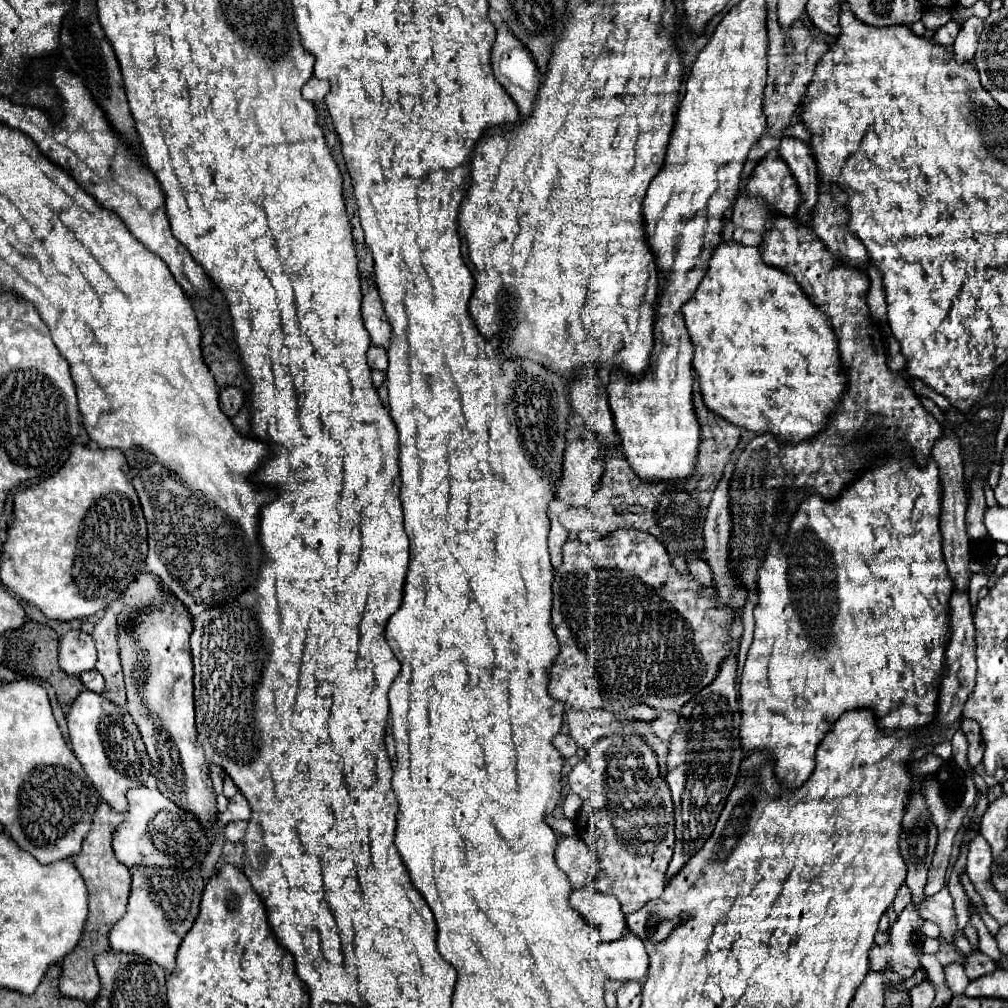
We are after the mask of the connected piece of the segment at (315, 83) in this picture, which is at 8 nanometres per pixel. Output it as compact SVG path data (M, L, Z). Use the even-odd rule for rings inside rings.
M312 76L302 88L302 96L306 100L310 100L310 102L320 102L328 94L328 90L330 90L330 82L328 80L318 80L316 76Z

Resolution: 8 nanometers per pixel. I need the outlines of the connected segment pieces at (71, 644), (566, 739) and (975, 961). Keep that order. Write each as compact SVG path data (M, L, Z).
M70 630L60 638L60 666L70 676L80 676L82 672L94 670L96 666L96 646L92 636L82 630Z
M558 734L556 738L554 738L554 744L558 746L558 750L562 752L562 756L564 758L570 758L570 756L574 756L576 752L578 752L578 744L568 736L568 734Z
M974 952L970 958L964 958L964 966L966 966L966 976L970 980L976 980L980 976L992 974L996 970L996 964L992 958L988 958L982 952Z

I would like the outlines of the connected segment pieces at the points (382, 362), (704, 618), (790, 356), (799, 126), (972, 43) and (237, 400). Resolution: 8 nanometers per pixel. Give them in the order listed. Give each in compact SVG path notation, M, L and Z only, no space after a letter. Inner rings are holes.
M370 346L368 350L368 366L370 370L380 370L380 372L388 372L388 356L384 348L378 346Z
M616 530L606 538L596 538L592 544L582 544L580 540L568 540L564 544L564 562L556 570L552 592L554 592L554 608L552 608L552 628L560 642L560 654L550 668L550 694L554 694L556 700L562 700L566 706L574 706L580 710L592 710L592 708L604 708L612 712L622 712L634 704L650 704L658 710L680 710L694 694L698 694L704 686L708 686L714 680L714 674L718 672L718 662L722 660L722 654L726 654L726 622L730 622L730 610L716 608L714 604L714 586L706 586L700 590L698 582L692 578L692 574L678 574L670 562L670 556L666 548L652 536L640 530ZM596 688L602 690L606 698L596 698Z
M734 240L720 242L694 296L683 305L682 314L694 346L692 368L698 374L704 402L714 414L754 434L772 432L784 442L800 442L822 430L846 384L836 334L828 318L810 304L790 274L764 264L758 246L744 246Z
M794 122L794 124L786 126L782 130L782 138L786 138L786 136L794 136L794 138L798 138L798 140L806 143L810 141L810 132L808 132L807 128L801 122Z
M970 16L964 20L960 34L952 46L958 62L972 62L974 52L976 52L976 44L978 44L978 38L982 32L982 24L984 24L982 18L976 18L976 16Z
M226 386L220 390L220 404L222 404L222 410L234 418L238 414L238 410L244 406L244 392L242 388L236 388L236 386Z

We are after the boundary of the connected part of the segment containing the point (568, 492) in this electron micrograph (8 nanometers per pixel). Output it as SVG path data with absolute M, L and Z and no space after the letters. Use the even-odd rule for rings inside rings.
M594 438L570 442L564 450L560 480L554 484L554 498L572 508L584 508L600 486L602 472L600 444Z

